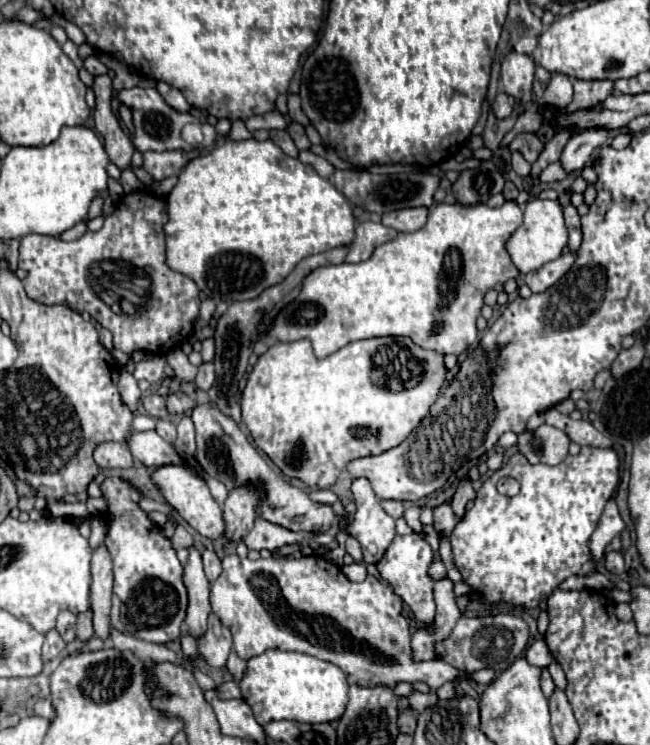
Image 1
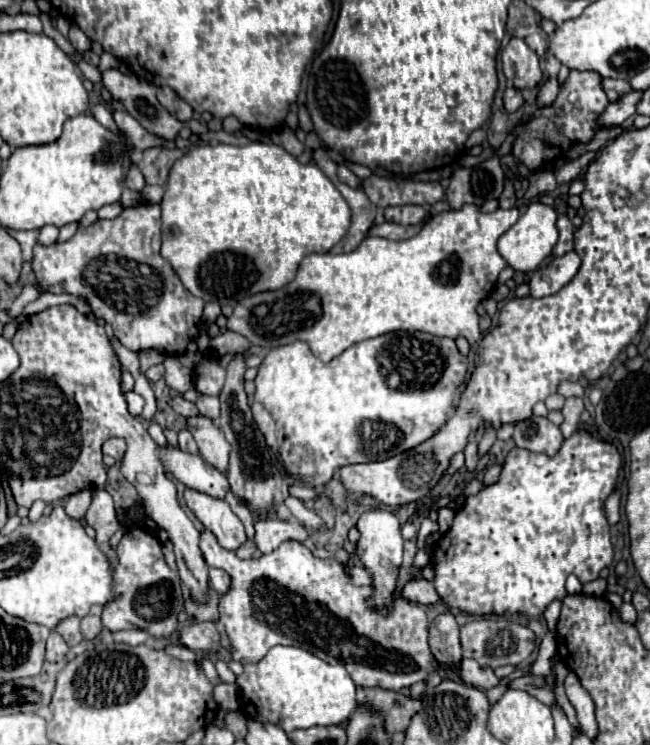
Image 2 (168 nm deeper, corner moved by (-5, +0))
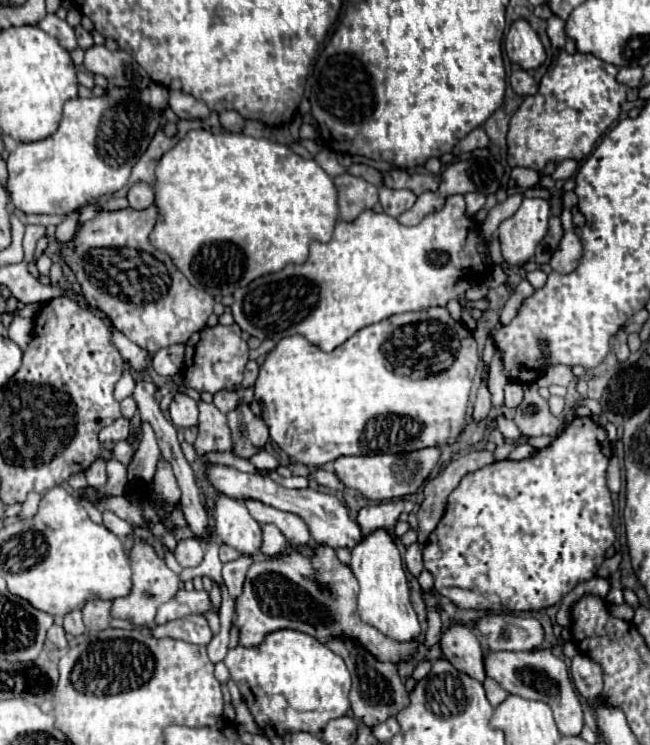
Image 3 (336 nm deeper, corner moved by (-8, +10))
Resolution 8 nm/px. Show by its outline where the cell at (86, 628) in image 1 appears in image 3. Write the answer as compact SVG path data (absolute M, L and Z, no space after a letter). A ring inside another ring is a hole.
M103 599L89 601L83 607L85 627L89 627L89 629L107 629L109 627L109 619L111 619L109 609L111 609L111 601L103 601Z

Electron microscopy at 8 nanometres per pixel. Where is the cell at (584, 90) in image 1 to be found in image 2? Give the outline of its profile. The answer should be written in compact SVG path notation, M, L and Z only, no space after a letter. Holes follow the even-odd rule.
M604 79L602 87L604 87L604 91L606 91L606 95L608 95L610 101L620 99L622 95L626 95L632 89L630 81L626 81L626 79Z

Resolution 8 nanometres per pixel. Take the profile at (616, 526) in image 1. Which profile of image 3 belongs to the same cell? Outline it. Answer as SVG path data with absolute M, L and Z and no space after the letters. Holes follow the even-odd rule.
M613 455L607 469L607 487L611 493L619 493L622 487L621 469L618 458Z

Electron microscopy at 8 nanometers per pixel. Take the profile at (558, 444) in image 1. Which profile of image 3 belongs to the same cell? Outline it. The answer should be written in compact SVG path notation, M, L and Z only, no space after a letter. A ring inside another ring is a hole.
M523 385L525 399L515 409L515 425L525 437L539 437L551 435L557 437L563 421L557 419L551 411L547 401L537 393L537 385Z

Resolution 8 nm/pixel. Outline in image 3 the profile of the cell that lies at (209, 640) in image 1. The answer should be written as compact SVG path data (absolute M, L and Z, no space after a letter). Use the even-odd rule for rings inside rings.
M187 615L183 619L169 621L167 625L159 625L151 629L153 637L171 637L171 639L181 639L197 645L207 645L213 637L209 623L203 615Z

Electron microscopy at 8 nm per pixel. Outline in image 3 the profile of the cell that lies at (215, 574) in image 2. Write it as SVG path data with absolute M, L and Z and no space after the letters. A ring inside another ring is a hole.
M243 553L239 559L235 561L229 561L223 565L223 583L227 585L229 589L229 595L235 599L239 593L241 593L241 587L243 587L243 577L249 569L253 561L253 555L249 553Z

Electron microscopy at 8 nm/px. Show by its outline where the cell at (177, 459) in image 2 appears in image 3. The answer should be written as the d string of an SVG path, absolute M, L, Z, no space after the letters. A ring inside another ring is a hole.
M207 465L205 467L205 477L219 493L223 493L231 499L237 499L237 501L255 499L255 501L271 505L279 511L289 511L289 513L299 515L307 523L307 527L311 531L311 537L319 545L329 545L329 547L335 547L335 549L339 549L339 547L353 549L355 541L359 541L359 537L363 537L359 525L349 519L347 507L333 493L325 493L325 491L311 489L311 487L307 487L307 489L287 489L287 487L271 481L269 477L263 477L263 475L257 475L257 473L241 473L233 467L227 467L227 465Z

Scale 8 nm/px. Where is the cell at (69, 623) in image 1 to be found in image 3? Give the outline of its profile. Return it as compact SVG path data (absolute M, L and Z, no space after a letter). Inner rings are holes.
M75 609L75 611L67 613L67 615L63 617L63 627L65 627L67 633L71 633L71 635L75 635L75 637L83 635L83 633L85 633L85 625L83 625L83 619L81 619L81 611Z

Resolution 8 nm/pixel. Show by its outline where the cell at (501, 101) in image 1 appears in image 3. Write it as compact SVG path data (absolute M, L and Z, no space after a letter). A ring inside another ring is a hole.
M523 69L513 71L511 77L509 77L509 83L511 83L511 87L513 87L513 91L515 91L517 95L535 95L535 93L537 93L537 83L535 83L533 77L531 77L527 71L523 71Z

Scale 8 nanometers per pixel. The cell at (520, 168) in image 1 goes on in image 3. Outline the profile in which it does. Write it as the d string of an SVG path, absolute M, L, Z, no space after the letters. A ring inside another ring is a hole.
M565 51L559 53L559 57L549 65L549 71L543 75L539 83L539 91L531 97L525 97L517 113L511 117L509 123L509 133L507 133L507 163L511 167L529 167L535 171L541 171L549 161L561 163L563 159L575 159L583 161L589 157L593 145L597 139L619 119L621 115L621 105L625 103L627 87L617 83L617 67L609 65L595 55L567 55Z

